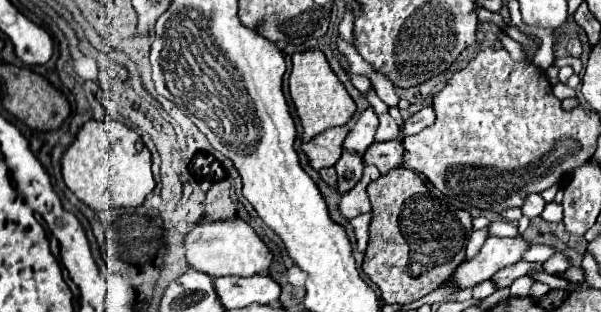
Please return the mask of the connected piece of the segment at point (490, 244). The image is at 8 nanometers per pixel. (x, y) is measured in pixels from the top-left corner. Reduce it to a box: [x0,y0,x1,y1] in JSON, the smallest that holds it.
[450,237,532,289]

